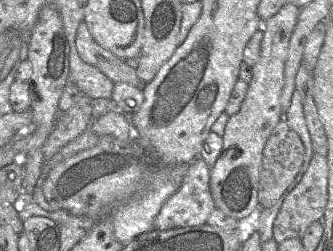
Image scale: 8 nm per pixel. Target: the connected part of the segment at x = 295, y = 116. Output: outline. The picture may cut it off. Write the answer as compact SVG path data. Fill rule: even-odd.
M295 90L292 95L290 107L284 113L284 120L299 135L305 148L305 156L304 156L303 164L300 170L298 171L297 175L295 176L294 180L291 182L291 184L286 188L286 190L282 194L282 195L286 195L287 197L303 178L305 172L309 167L312 156L314 154L310 133L303 112L301 96L297 90Z

